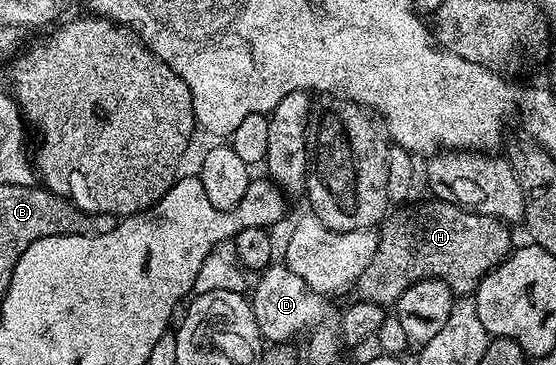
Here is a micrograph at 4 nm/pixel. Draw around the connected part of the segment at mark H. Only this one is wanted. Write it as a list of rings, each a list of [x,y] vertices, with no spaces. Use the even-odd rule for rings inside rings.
[[[432,200],[398,208],[397,214],[386,216],[377,233],[375,256],[357,280],[356,300],[393,307],[407,287],[427,279],[447,283],[454,294],[469,295],[485,274],[509,256],[515,242],[506,222],[472,212],[451,201]]]

